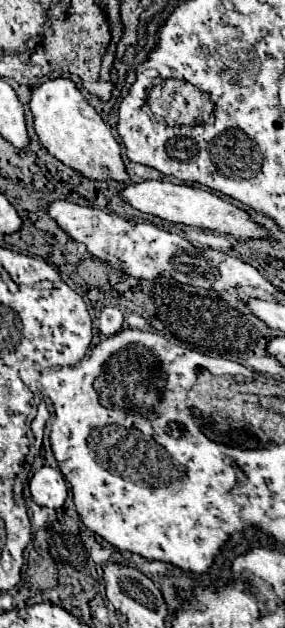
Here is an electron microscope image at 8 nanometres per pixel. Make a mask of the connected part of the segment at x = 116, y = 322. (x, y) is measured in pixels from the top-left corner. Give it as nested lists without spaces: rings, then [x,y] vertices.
[[[105,307],[99,313],[99,331],[103,335],[115,335],[123,325],[123,313],[119,307]]]

